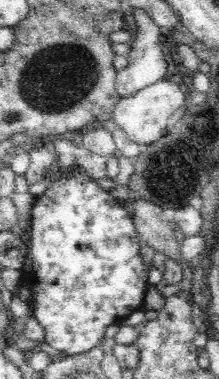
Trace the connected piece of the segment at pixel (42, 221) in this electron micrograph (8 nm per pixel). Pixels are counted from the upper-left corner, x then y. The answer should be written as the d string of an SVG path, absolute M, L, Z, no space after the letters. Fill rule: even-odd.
M75 168L74 175L60 177L35 199L31 210L30 246L24 261L22 280L31 290L34 314L44 327L45 341L52 348L66 355L78 355L101 346L104 332L110 324L120 324L132 312L144 305L148 290L149 268L142 261L142 241L136 234L125 206L110 191L98 184L84 170Z

